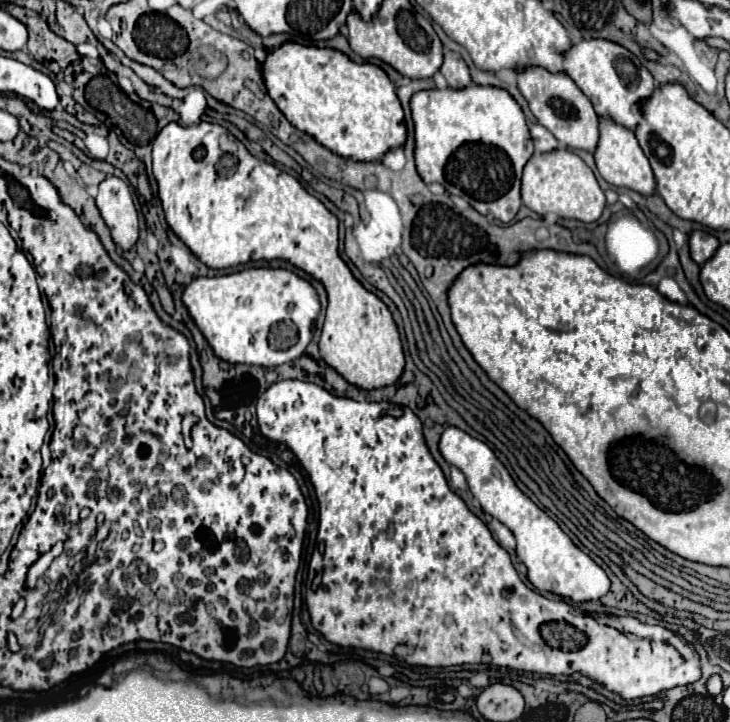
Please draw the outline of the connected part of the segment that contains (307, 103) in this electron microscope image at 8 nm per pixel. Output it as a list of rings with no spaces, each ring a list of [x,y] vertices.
[[[285,43],[267,55],[263,63],[263,79],[269,95],[289,119],[291,125],[309,133],[331,153],[353,161],[379,161],[393,147],[403,147],[407,139],[405,115],[395,93],[395,85],[389,75],[371,63],[353,63],[347,55],[333,49],[303,47],[297,43]]]

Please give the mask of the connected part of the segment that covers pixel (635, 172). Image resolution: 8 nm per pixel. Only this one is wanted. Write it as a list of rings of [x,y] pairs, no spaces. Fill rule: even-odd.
[[[601,119],[601,141],[595,149],[595,163],[601,173],[601,177],[613,185],[613,187],[625,187],[631,191],[637,191],[641,195],[653,195],[655,193],[655,175],[649,165],[649,159],[645,157],[643,149],[637,143],[637,137],[633,131],[625,129],[623,125],[617,125],[611,119]]]

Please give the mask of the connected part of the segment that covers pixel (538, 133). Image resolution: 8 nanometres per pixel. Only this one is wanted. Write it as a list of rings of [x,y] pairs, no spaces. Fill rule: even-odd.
[[[539,123],[531,125],[531,137],[535,143],[535,153],[549,153],[559,147],[559,141]]]

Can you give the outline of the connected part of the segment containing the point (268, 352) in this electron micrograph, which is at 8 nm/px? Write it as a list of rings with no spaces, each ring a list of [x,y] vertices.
[[[243,269],[219,277],[197,277],[183,291],[183,305],[193,317],[195,325],[211,345],[213,353],[227,363],[245,363],[265,369],[299,359],[309,341],[313,339],[313,325],[319,315],[317,291],[305,279],[297,277],[287,269]]]

